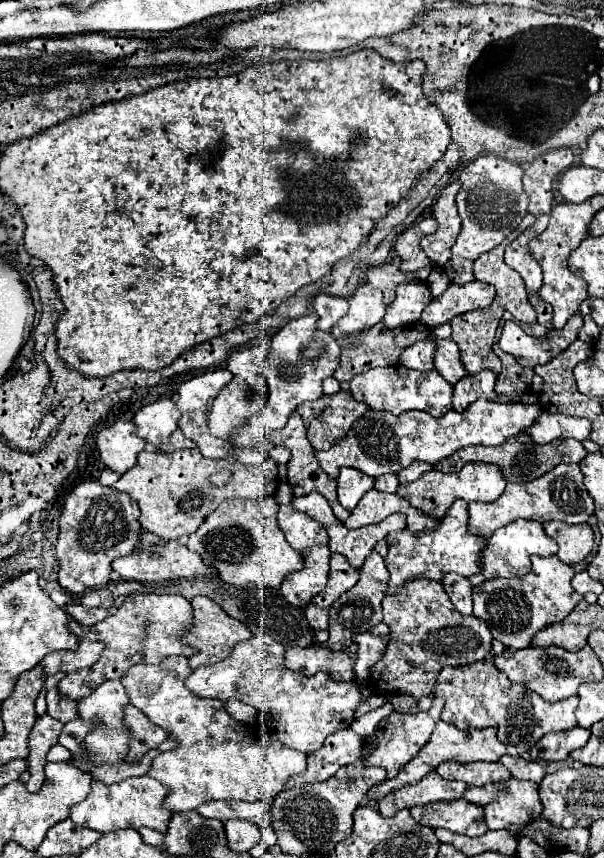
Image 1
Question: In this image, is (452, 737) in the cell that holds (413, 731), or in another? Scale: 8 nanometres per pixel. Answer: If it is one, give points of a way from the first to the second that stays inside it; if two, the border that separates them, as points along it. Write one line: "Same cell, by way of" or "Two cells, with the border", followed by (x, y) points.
Two cells, with the border (387, 779), (395, 778), (400, 773), (400, 770), (414, 756), (418, 755), (424, 744), (428, 743), (435, 725), (441, 719)

